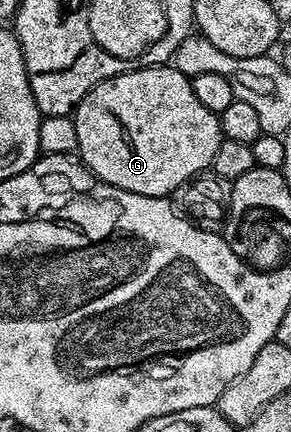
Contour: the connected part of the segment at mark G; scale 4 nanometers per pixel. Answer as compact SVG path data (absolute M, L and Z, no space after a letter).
M171 64L151 69L129 68L128 72L98 83L78 103L74 114L78 131L78 157L96 180L138 195L168 197L182 183L205 172L218 151L222 134L220 118L194 95L191 80Z

